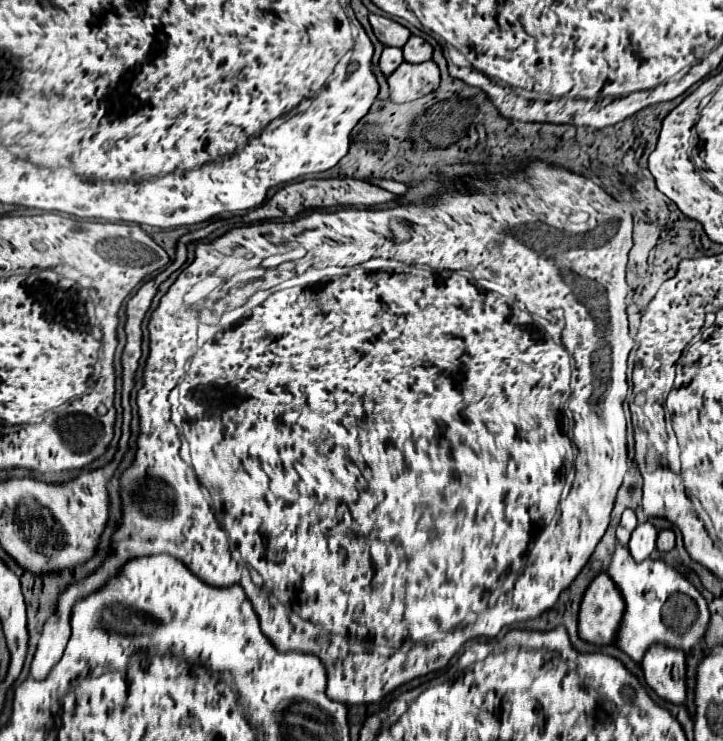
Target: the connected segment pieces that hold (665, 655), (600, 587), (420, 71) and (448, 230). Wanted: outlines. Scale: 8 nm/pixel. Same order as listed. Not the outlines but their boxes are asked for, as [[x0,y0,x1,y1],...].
[[641,645,687,703],[579,573,623,645],[389,61,439,103],[31,161,633,705]]

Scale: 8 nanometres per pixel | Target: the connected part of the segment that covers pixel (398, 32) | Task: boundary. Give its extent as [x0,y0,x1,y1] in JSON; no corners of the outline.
[369,15,411,47]

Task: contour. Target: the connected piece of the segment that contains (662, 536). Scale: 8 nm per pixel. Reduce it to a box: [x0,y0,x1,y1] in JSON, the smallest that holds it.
[657,529,675,553]

